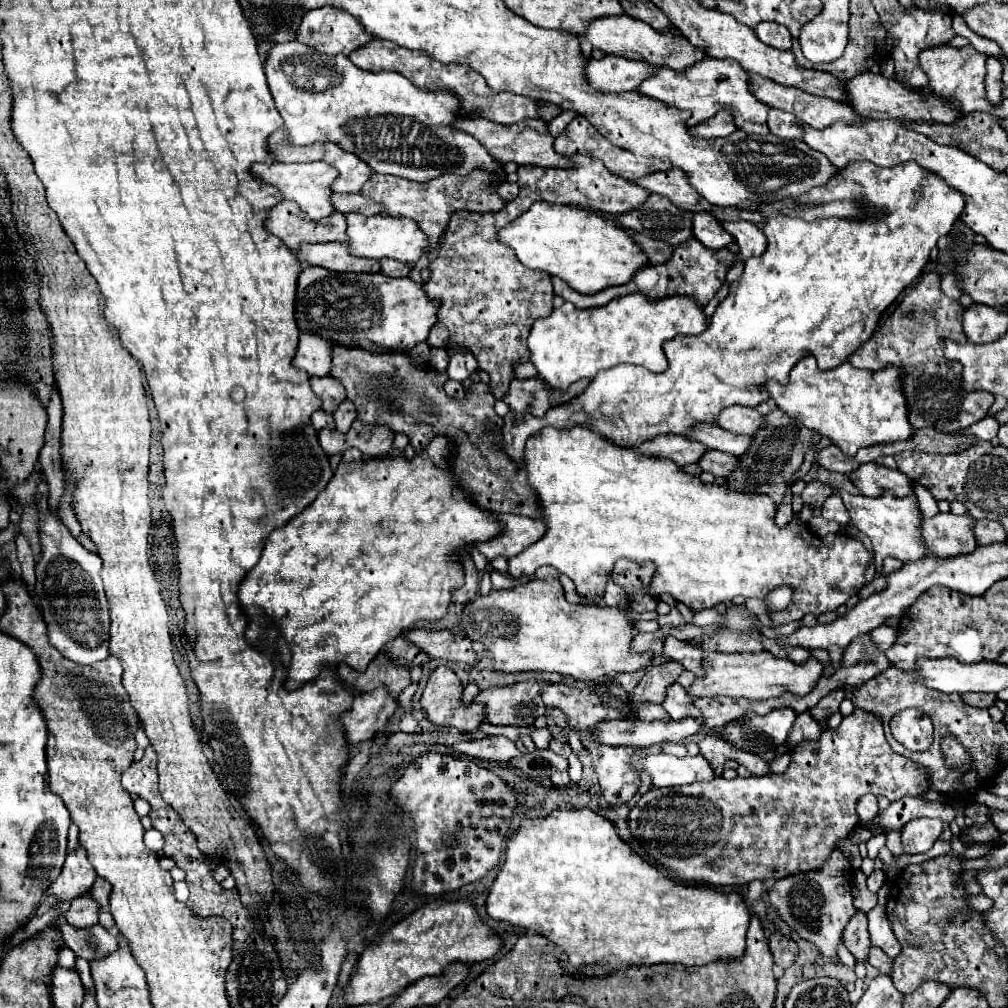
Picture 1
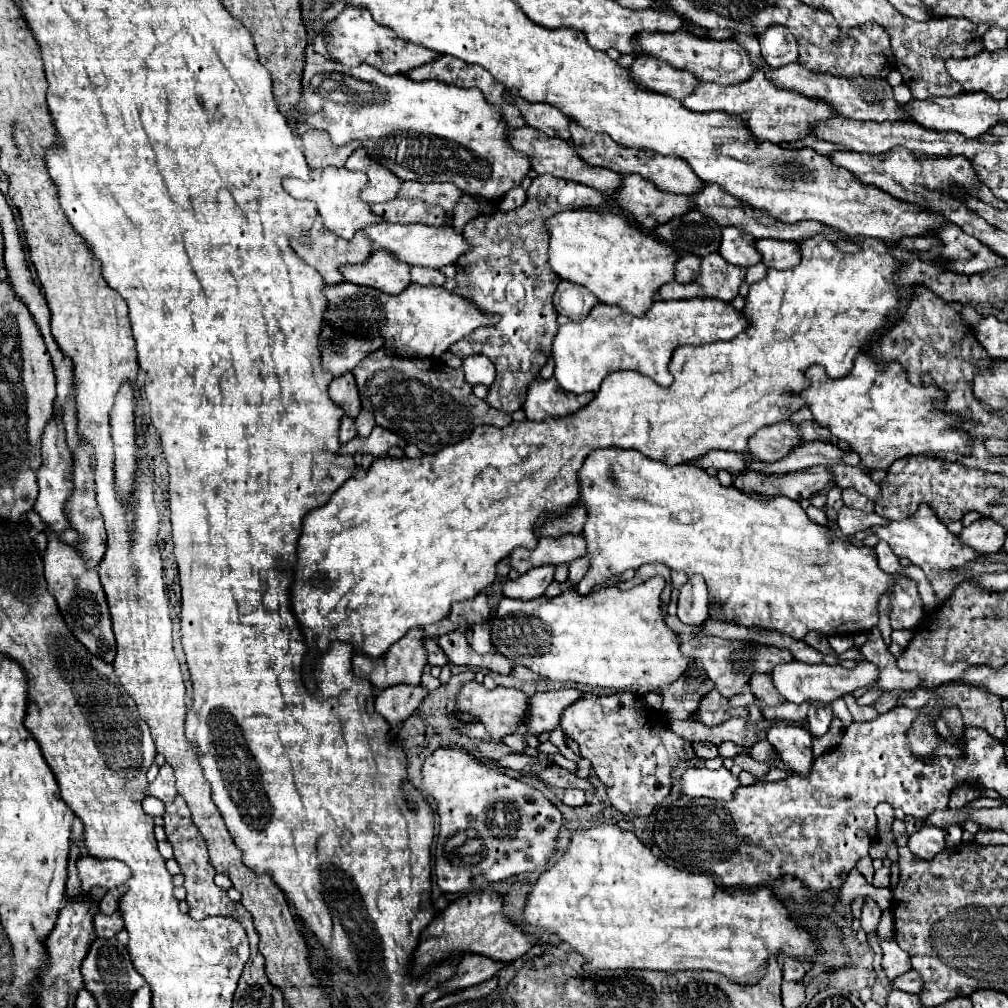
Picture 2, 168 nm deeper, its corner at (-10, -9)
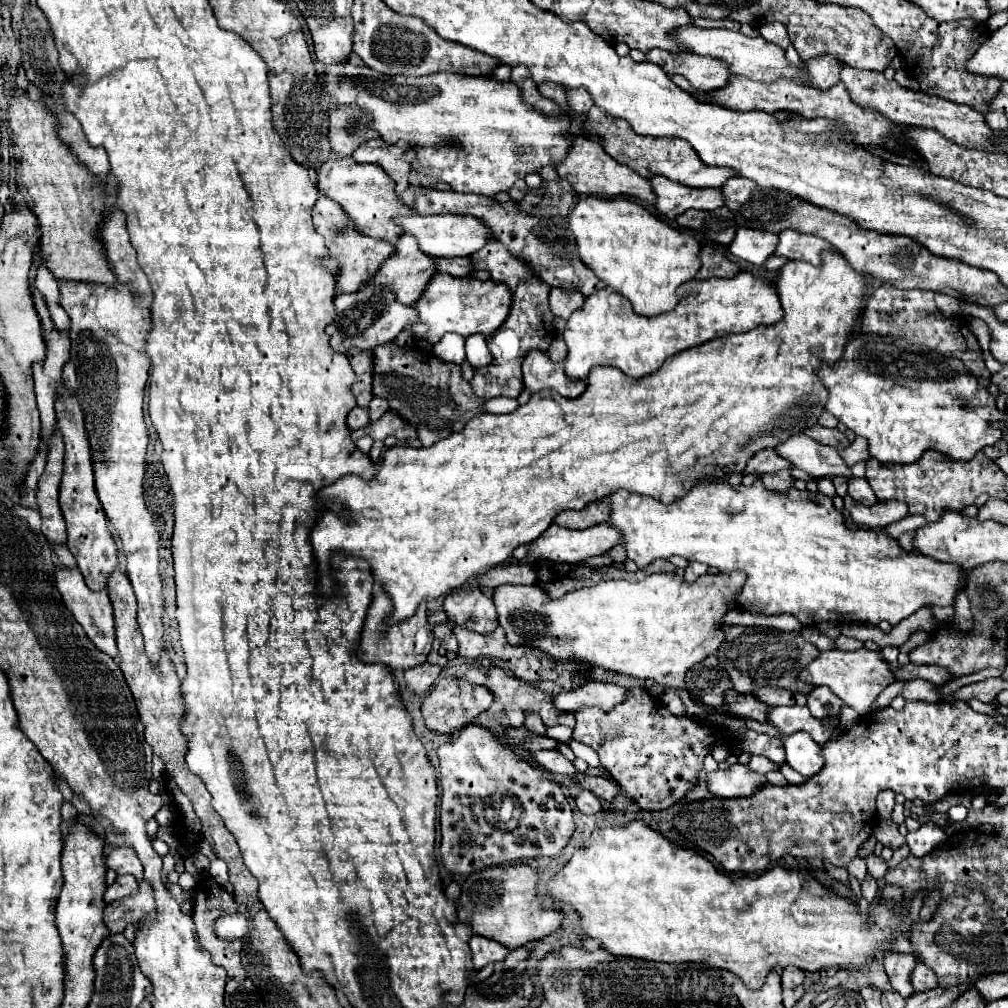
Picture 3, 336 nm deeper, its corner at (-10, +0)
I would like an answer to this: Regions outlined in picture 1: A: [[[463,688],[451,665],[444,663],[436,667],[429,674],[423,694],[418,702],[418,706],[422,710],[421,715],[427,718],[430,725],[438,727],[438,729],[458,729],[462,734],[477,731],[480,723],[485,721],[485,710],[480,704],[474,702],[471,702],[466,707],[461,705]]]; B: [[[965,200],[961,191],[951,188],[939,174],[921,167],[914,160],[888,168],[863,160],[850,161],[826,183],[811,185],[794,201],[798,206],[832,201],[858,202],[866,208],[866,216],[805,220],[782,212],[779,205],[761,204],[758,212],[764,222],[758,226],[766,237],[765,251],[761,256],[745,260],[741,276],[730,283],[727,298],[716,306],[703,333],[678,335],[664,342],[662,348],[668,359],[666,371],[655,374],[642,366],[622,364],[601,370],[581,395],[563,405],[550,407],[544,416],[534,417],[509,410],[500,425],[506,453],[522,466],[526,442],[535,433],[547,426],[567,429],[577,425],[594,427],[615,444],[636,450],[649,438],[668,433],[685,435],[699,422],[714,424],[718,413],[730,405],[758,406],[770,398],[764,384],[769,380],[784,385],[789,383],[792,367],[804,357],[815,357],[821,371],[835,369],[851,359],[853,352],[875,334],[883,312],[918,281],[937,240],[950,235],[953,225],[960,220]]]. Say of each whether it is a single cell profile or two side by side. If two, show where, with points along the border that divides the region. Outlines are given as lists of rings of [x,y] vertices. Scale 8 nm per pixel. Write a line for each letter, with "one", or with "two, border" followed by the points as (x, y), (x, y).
A: one
B: one

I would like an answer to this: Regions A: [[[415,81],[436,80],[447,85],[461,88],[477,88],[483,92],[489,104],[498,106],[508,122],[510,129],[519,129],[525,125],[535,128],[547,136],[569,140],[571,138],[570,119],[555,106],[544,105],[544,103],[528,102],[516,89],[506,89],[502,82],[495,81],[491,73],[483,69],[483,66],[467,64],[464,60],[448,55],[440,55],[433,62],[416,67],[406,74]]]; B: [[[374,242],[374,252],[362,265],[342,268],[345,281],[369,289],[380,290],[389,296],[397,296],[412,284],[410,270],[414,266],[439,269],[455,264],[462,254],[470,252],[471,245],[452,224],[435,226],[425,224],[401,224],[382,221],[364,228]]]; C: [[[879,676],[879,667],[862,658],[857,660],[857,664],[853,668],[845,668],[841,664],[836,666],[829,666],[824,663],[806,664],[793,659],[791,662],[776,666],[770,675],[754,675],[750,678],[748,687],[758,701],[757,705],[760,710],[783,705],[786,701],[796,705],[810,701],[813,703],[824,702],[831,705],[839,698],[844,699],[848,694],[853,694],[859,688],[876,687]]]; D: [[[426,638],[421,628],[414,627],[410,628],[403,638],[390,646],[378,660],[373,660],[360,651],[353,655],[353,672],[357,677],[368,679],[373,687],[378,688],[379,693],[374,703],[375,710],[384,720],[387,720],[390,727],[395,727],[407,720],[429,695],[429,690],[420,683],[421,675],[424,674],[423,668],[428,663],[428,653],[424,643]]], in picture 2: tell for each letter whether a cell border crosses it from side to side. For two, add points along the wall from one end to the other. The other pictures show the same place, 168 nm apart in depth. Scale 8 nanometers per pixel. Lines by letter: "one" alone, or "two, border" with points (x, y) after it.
A: two, border (506, 89), (504, 91), (504, 98), (515, 107), (526, 124)
B: two, border (375, 248), (388, 249), (412, 266)
C: two, border (770, 675), (774, 688), (786, 700)
D: two, border (420, 683), (400, 682), (384, 687), (379, 691)

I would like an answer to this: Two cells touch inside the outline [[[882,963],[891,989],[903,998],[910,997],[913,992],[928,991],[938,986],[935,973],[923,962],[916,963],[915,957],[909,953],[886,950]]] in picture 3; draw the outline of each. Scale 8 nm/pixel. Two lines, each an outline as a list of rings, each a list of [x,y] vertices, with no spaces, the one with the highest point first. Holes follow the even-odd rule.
[[[886,950],[882,963],[887,972],[891,989],[901,994],[903,998],[910,997],[914,992],[910,976],[916,965],[915,957],[909,953]]]
[[[923,962],[916,963],[911,972],[910,981],[914,992],[928,991],[928,989],[935,989],[938,986],[937,976]]]

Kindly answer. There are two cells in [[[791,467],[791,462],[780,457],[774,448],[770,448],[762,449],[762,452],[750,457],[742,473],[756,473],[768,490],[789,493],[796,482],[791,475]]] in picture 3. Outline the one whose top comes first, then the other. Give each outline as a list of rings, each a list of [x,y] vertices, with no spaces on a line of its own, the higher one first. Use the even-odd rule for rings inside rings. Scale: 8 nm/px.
[[[770,448],[762,449],[762,452],[758,452],[754,457],[750,457],[742,473],[745,475],[756,473],[760,477],[764,474],[777,473],[782,471],[782,469],[787,470],[791,467],[791,462],[780,457],[774,448]]]
[[[791,468],[782,469],[777,473],[764,474],[759,478],[768,490],[789,493],[789,489],[793,488],[796,482],[795,477],[791,475],[791,470]]]

